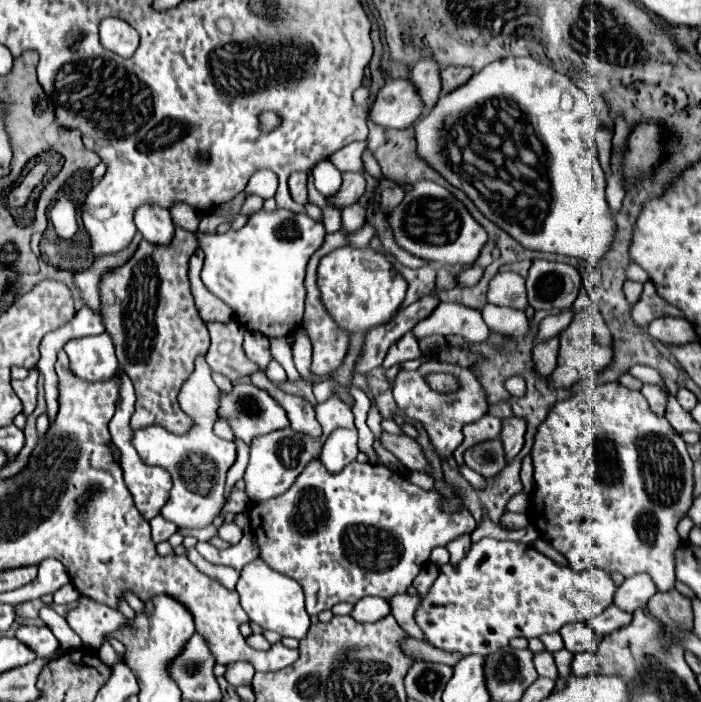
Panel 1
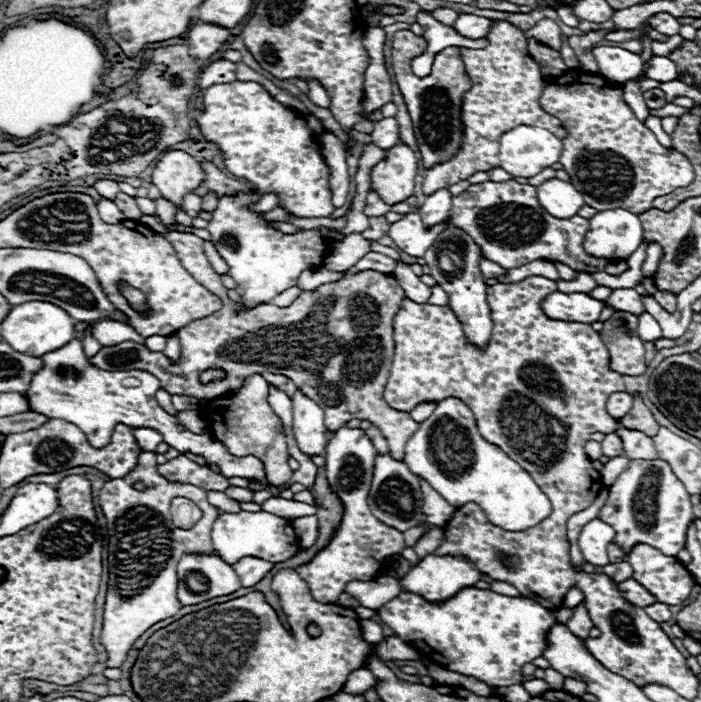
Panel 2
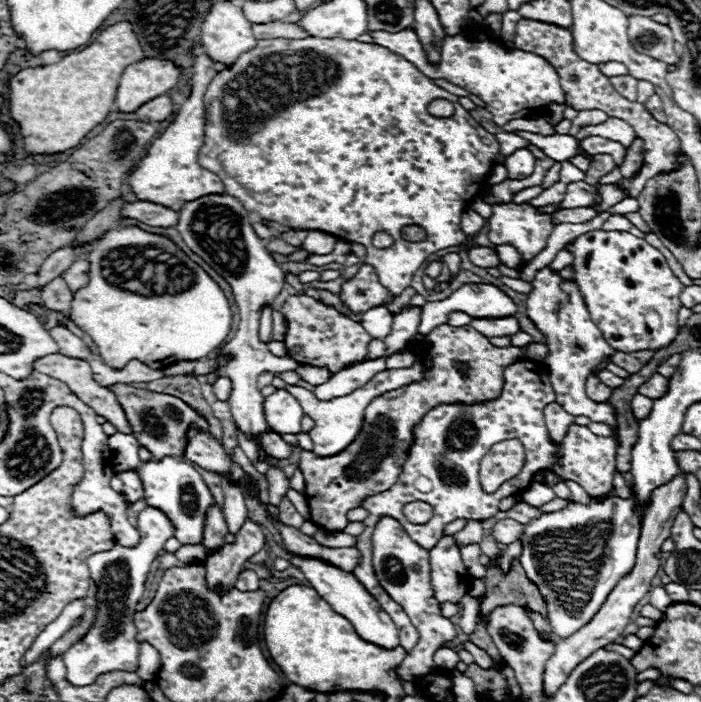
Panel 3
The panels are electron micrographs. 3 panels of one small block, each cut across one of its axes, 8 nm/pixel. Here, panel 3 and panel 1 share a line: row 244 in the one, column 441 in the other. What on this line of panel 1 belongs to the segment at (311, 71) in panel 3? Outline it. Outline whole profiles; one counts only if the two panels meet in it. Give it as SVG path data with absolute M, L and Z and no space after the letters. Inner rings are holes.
M426 362L422 364L418 370L408 372L402 370L400 376L394 378L394 400L398 404L398 408L406 414L408 420L416 420L420 424L424 424L426 432L430 434L430 440L434 444L434 448L440 452L442 458L452 456L452 452L462 444L462 426L476 422L478 418L482 418L488 410L488 402L486 402L486 392L480 386L480 382L470 374L468 368L458 368L452 364L442 364L442 362ZM428 374L454 374L458 378L460 388L456 392L436 392L428 386L426 376Z

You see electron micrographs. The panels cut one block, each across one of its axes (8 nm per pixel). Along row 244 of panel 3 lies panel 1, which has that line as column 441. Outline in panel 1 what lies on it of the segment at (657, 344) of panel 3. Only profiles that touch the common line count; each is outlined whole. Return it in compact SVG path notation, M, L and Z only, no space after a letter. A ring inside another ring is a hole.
M482 538L472 544L470 552L456 564L456 568L448 562L440 568L436 582L430 586L428 594L420 596L420 606L414 614L416 624L424 632L424 640L444 652L458 652L462 656L468 654L494 654L508 646L508 642L516 636L524 638L540 638L548 632L558 632L564 624L570 622L586 622L598 614L602 614L614 598L616 586L610 576L602 570L586 570L582 574L570 572L568 566L558 566L544 554L540 554L534 546Z

